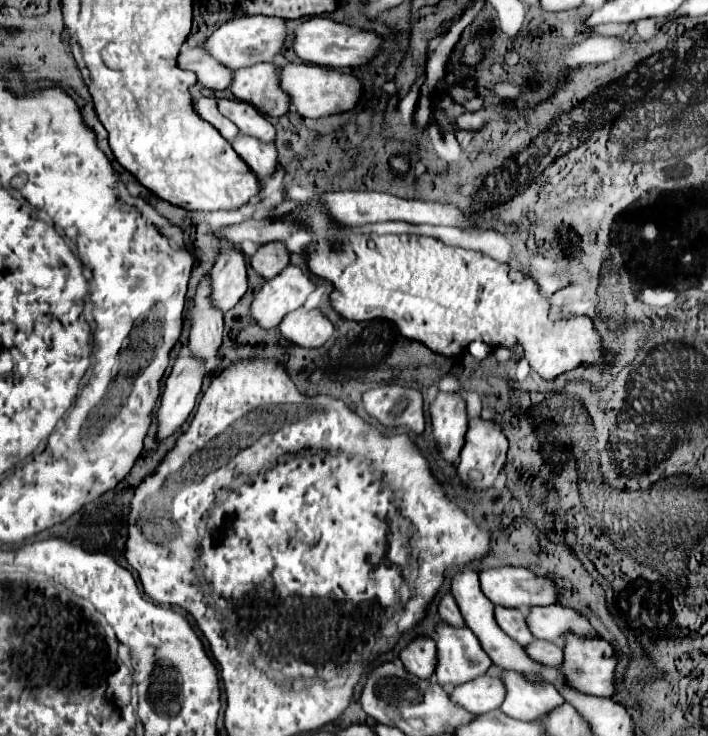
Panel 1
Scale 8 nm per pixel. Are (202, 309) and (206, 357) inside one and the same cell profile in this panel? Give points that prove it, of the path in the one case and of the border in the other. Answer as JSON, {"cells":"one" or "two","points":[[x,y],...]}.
{"cells":"one","points":[[206,333]]}

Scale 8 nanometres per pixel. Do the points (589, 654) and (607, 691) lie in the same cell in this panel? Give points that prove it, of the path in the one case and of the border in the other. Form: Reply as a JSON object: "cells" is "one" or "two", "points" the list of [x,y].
{"cells":"one","points":[[595,673]]}

